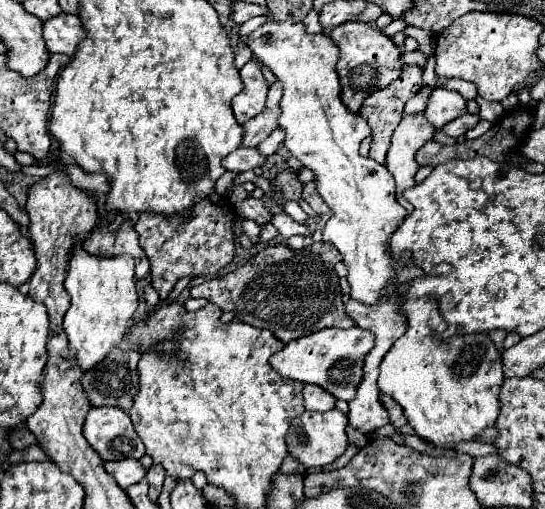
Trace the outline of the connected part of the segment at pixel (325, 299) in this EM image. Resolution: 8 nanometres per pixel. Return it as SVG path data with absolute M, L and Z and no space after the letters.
M273 244L257 252L251 260L239 266L235 272L229 272L219 278L205 280L191 288L193 298L207 298L217 304L223 312L233 312L241 322L253 324L257 328L271 330L283 344L289 340L301 338L305 334L323 330L323 328L353 328L355 322L345 314L343 294L339 290L339 276L335 274L335 264L341 262L341 252L333 244L311 244L301 250L291 250L285 244Z

